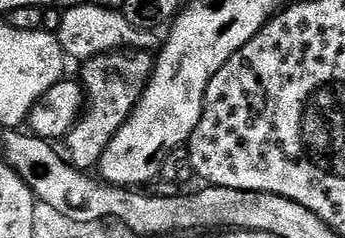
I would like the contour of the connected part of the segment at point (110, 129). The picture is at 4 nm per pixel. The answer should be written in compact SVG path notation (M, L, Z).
M111 53L99 55L84 65L86 77L83 85L88 89L89 100L101 109L93 115L92 125L84 117L69 128L71 130L68 135L65 134L64 140L70 150L72 147L90 149L90 161L97 164L101 157L110 152L110 145L134 119L142 99L151 90L152 82L155 82L156 73L159 73L160 65L148 56L146 53Z

